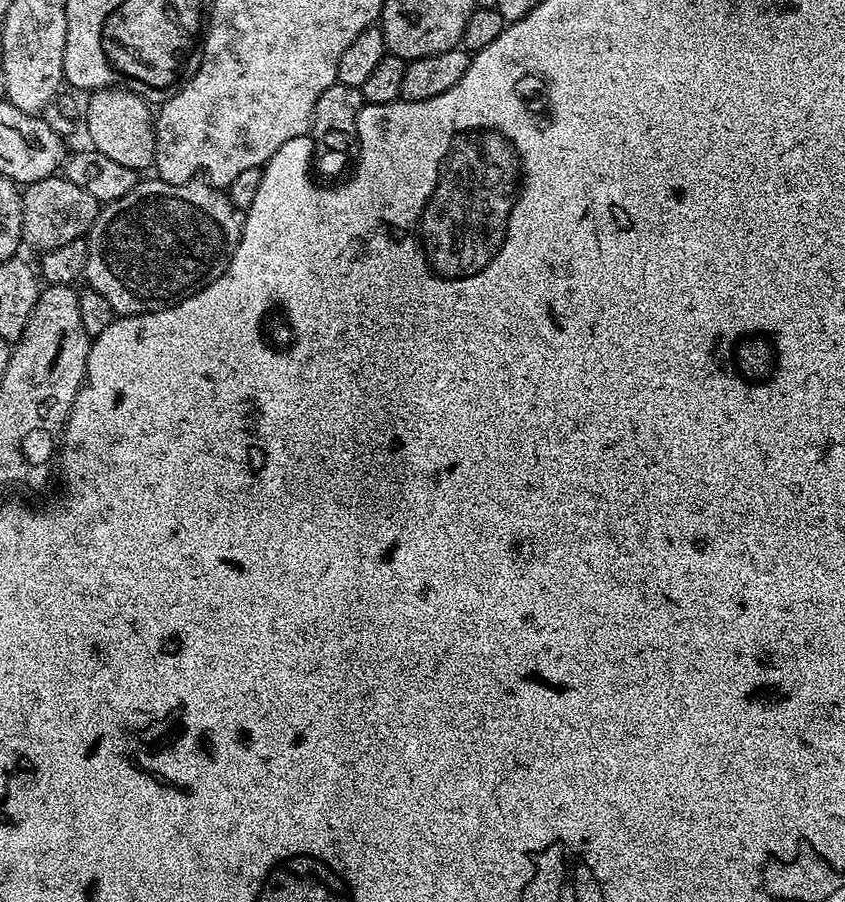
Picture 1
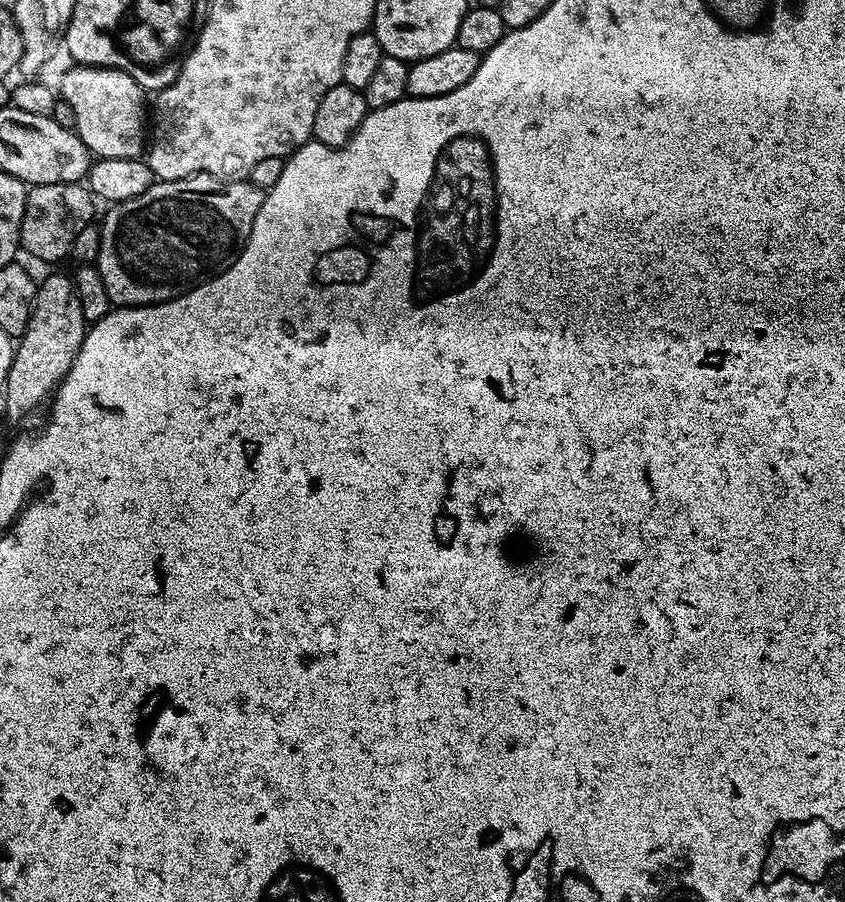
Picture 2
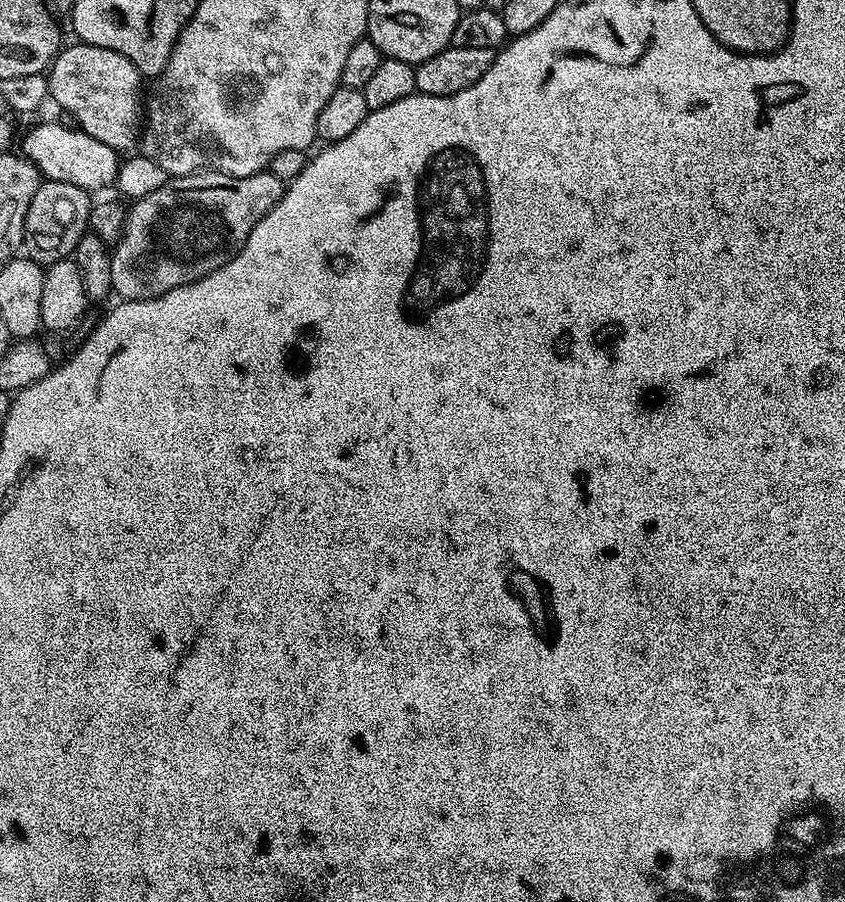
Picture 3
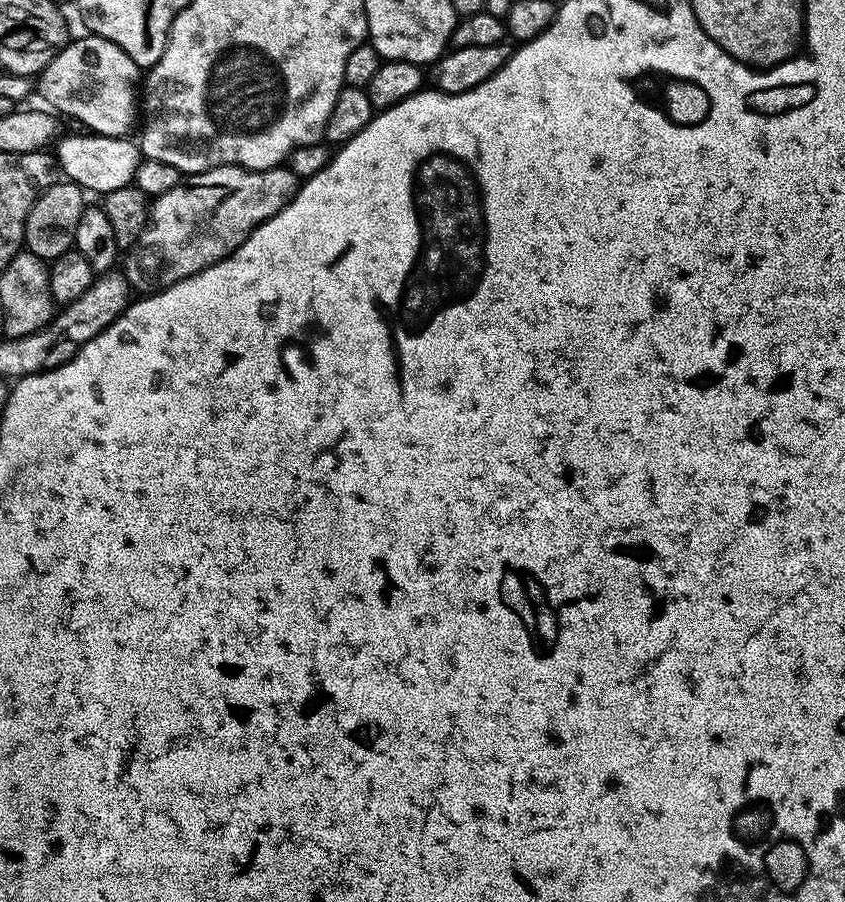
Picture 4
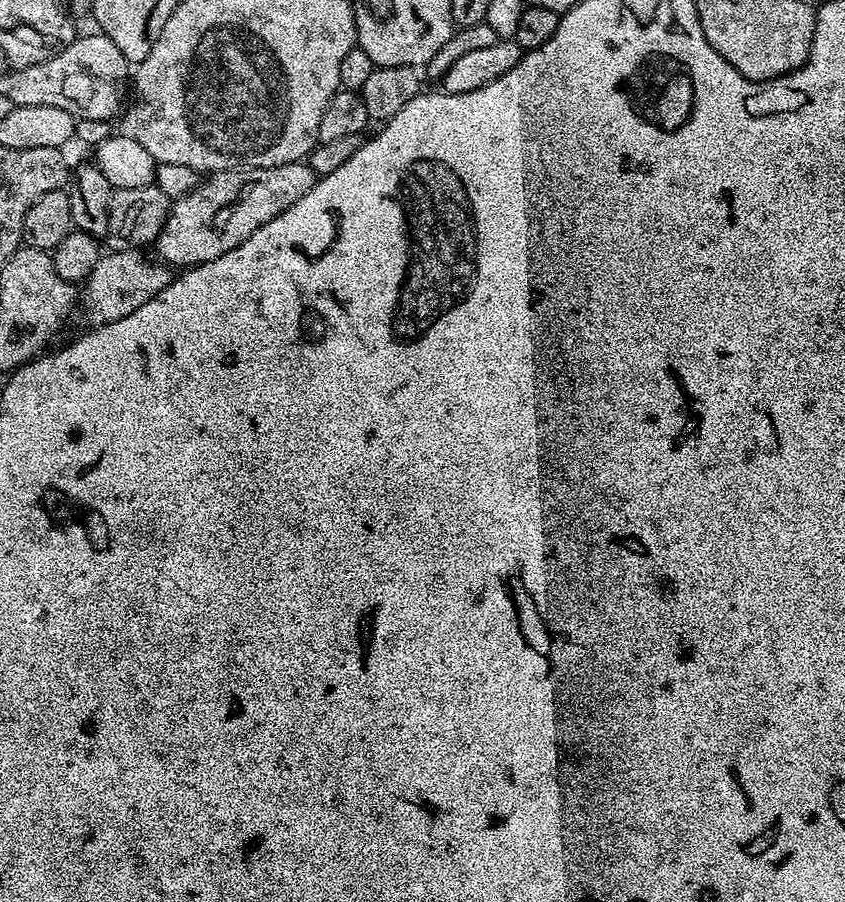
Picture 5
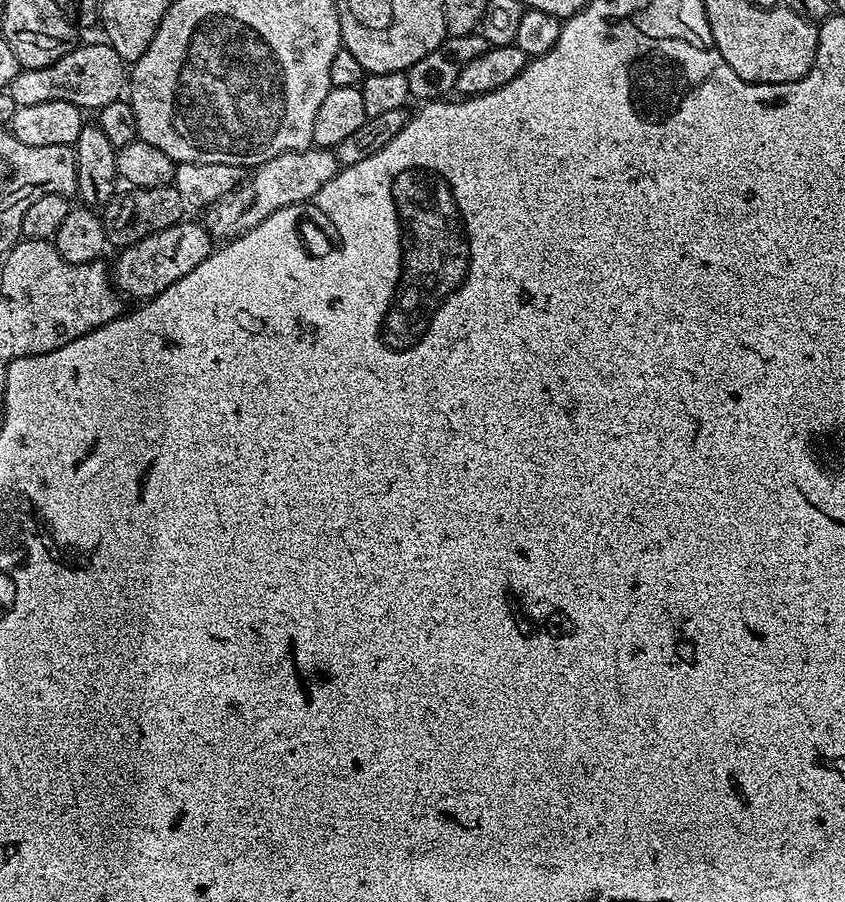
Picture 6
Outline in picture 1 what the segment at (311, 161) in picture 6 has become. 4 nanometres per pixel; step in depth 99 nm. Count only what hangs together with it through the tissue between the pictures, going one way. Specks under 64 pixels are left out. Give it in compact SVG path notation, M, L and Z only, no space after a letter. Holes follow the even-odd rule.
M151 178L145 182L138 182L130 194L126 194L117 200L111 200L110 203L103 205L98 217L99 223L104 223L104 233L100 236L100 248L104 251L104 268L133 296L136 300L160 300L156 302L168 302L173 298L183 298L193 296L195 292L200 291L204 285L214 282L228 269L228 263L232 261L232 253L240 244L240 234L244 230L245 213L237 208L228 197L227 191L221 190L217 185L211 182L203 182L199 179L190 180L186 184L171 184L159 178Z

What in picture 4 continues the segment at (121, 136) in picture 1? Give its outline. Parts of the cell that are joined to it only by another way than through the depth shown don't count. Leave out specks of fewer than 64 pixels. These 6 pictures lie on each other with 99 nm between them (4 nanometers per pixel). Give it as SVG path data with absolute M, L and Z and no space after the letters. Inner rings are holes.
M84 34L81 40L73 39L43 69L36 80L36 92L57 113L64 113L84 124L91 133L106 137L129 135L138 118L138 104L134 102L134 88L140 80L140 69L121 47L101 36Z

